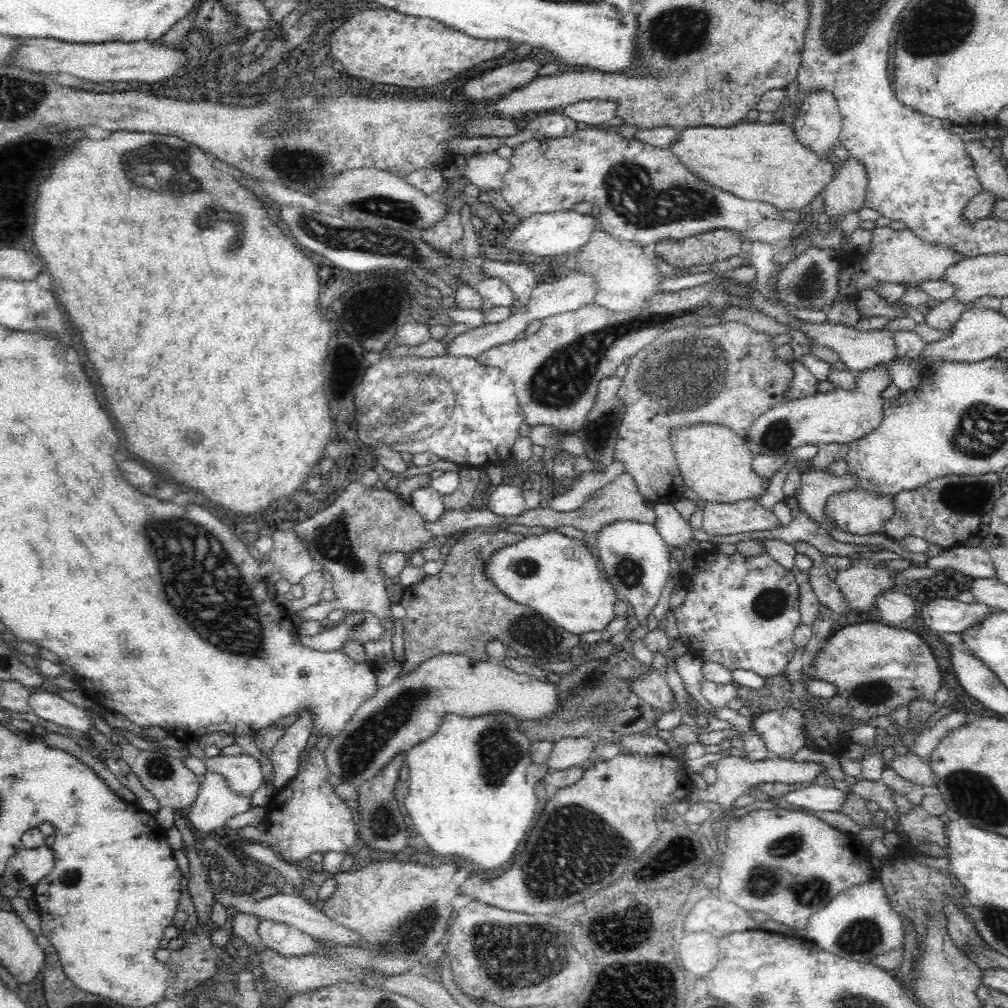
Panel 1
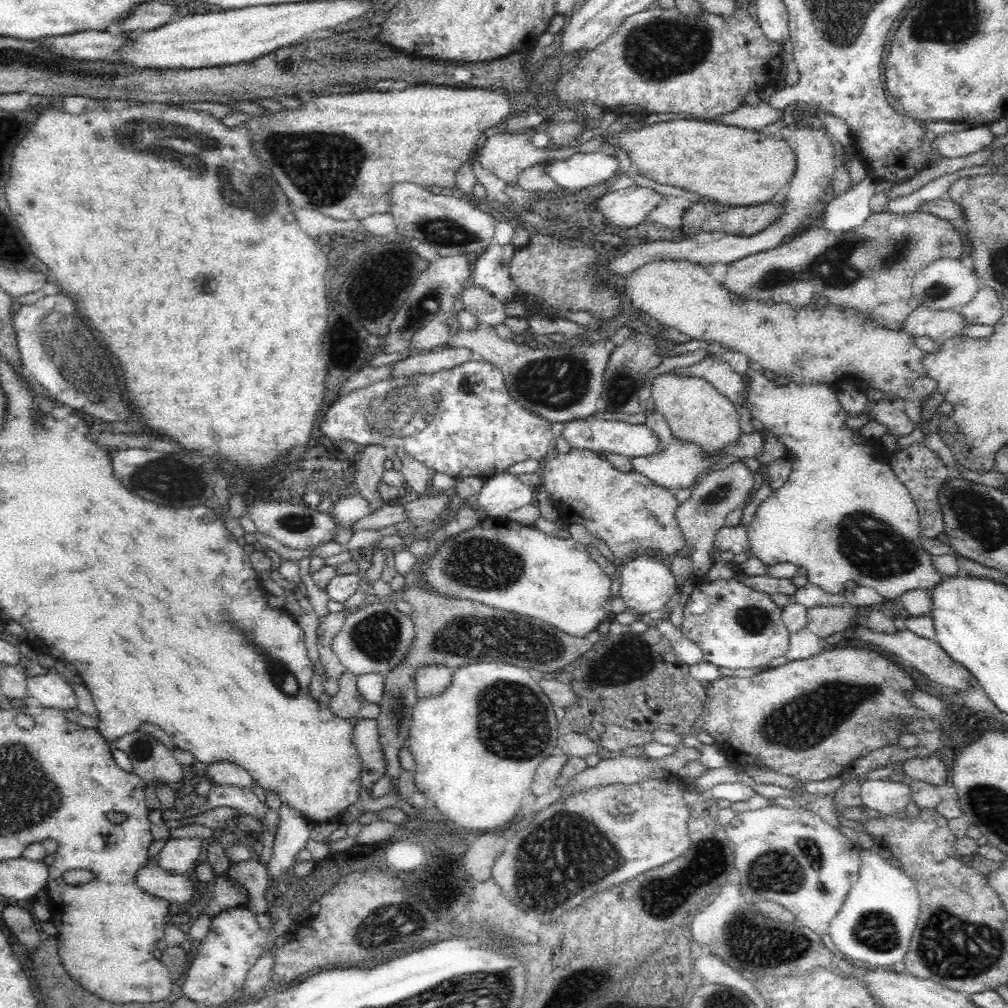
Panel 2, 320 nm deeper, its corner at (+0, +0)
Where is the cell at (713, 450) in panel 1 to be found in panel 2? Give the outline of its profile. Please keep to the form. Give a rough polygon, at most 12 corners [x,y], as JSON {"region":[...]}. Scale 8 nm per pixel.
{"region":[[671,369],[650,390],[674,438],[720,454],[742,433],[736,405]]}

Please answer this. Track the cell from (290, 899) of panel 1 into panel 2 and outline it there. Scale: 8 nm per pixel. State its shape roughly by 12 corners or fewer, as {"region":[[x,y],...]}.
{"region":[[156,861],[138,868],[143,892],[167,901],[190,902],[188,878],[162,871]]}

